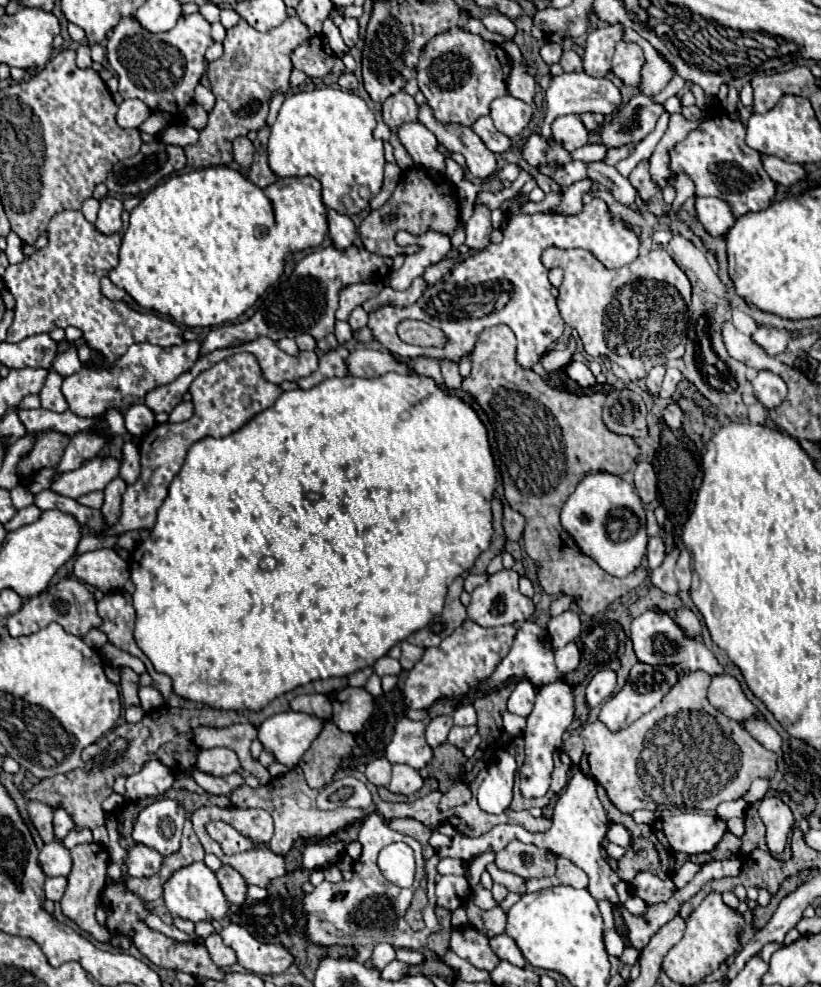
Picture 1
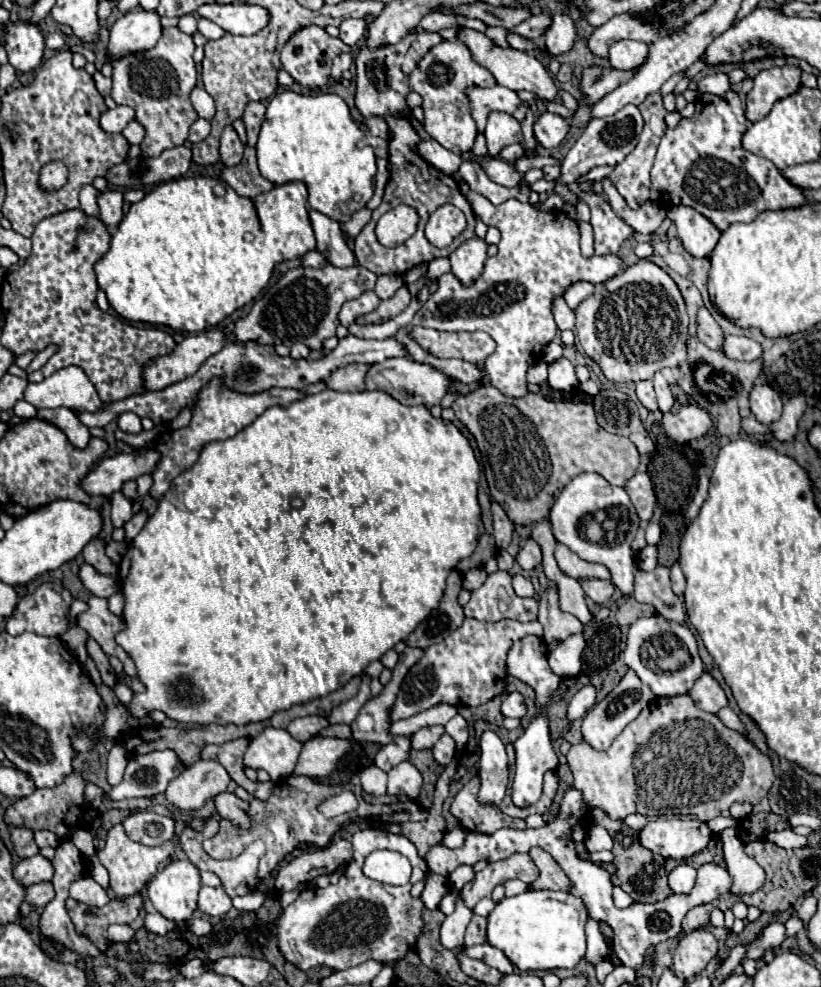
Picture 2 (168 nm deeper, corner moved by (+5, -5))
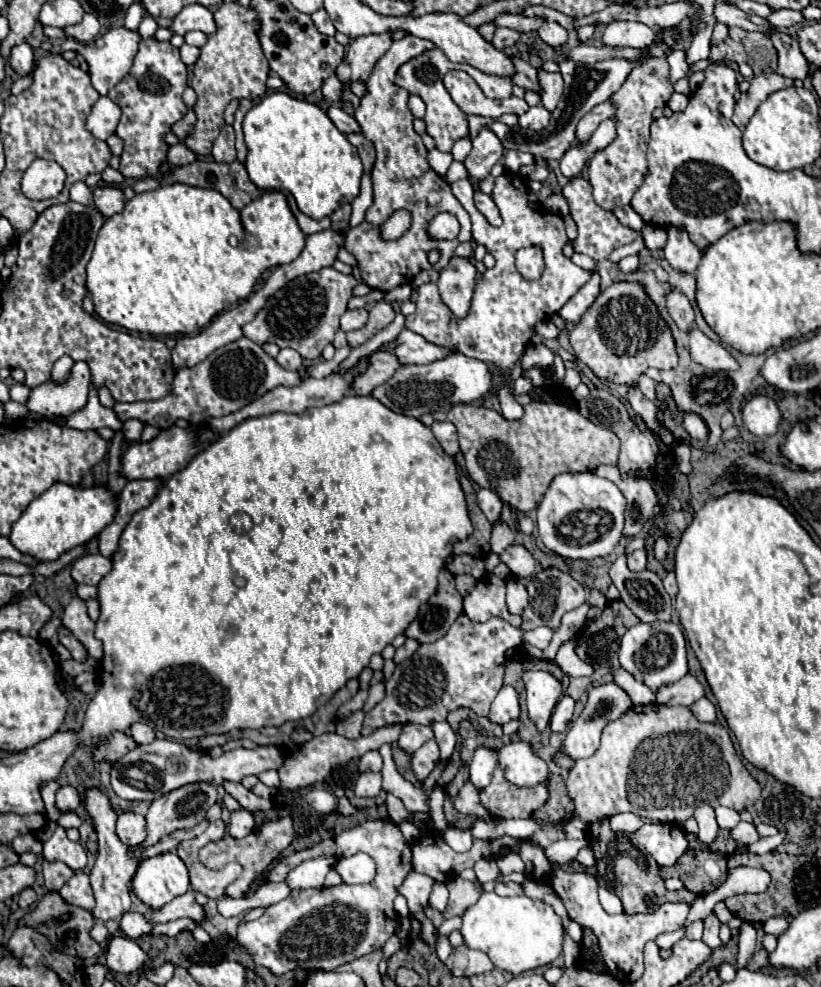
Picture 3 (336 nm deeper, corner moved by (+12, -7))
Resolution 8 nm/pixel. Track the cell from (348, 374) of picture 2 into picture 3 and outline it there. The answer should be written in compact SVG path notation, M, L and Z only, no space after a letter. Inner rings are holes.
M376 352L372 356L372 362L370 362L368 370L354 380L354 384L352 384L354 392L360 394L360 396L368 396L376 386L388 382L392 378L392 374L400 366L402 366L402 362L394 354L390 354L390 352Z

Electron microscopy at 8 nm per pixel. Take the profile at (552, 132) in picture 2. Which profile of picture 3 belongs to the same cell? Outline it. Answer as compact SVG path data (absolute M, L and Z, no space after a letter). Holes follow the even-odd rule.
M542 104L530 108L526 114L518 118L518 124L522 128L532 128L532 130L542 130L548 126L548 122L550 122L550 112Z

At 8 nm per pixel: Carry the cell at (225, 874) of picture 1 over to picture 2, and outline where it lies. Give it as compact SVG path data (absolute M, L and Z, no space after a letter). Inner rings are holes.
M203 886L199 892L199 910L203 910L209 916L223 916L231 910L233 902L227 896L227 892L223 892L223 886L211 888L211 886Z

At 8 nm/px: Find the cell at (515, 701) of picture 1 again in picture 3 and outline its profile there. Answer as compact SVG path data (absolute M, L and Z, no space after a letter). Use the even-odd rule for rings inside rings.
M502 686L498 696L492 702L492 708L488 712L488 720L494 724L506 724L510 720L516 720L520 716L518 706L518 692L512 686Z

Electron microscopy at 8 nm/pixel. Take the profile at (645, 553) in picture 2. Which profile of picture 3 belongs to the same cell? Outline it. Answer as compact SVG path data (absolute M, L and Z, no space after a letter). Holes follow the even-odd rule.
M636 550L628 556L628 568L632 572L640 572L646 568L646 550Z

